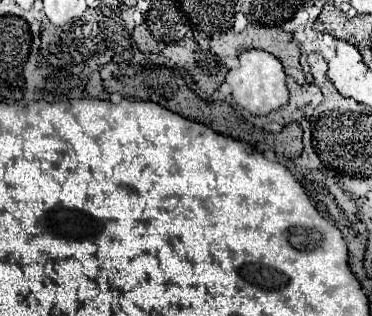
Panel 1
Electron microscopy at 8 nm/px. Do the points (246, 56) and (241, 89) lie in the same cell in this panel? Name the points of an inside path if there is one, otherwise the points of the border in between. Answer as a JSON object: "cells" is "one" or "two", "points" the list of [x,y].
{"cells":"one","points":[[242,88]]}

